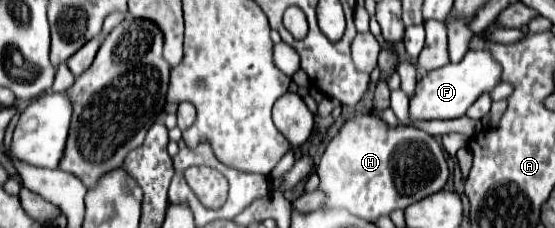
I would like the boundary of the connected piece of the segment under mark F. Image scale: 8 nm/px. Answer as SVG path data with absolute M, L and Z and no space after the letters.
M469 50L463 62L447 64L439 70L431 70L417 82L415 94L409 98L409 118L415 122L459 118L477 100L477 96L491 92L499 82L501 82L501 68L497 66L497 62L493 62L491 54L485 50L479 52Z

